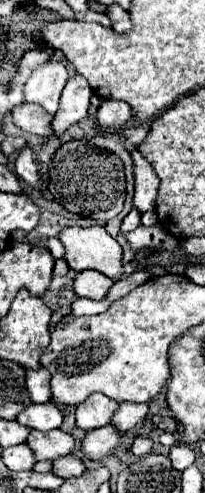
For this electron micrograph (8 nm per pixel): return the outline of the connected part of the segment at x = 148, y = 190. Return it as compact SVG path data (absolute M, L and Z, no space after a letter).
M125 144L131 150L135 162L135 208L143 214L155 208L155 196L159 188L159 178L153 172L151 164L137 152L135 146Z

